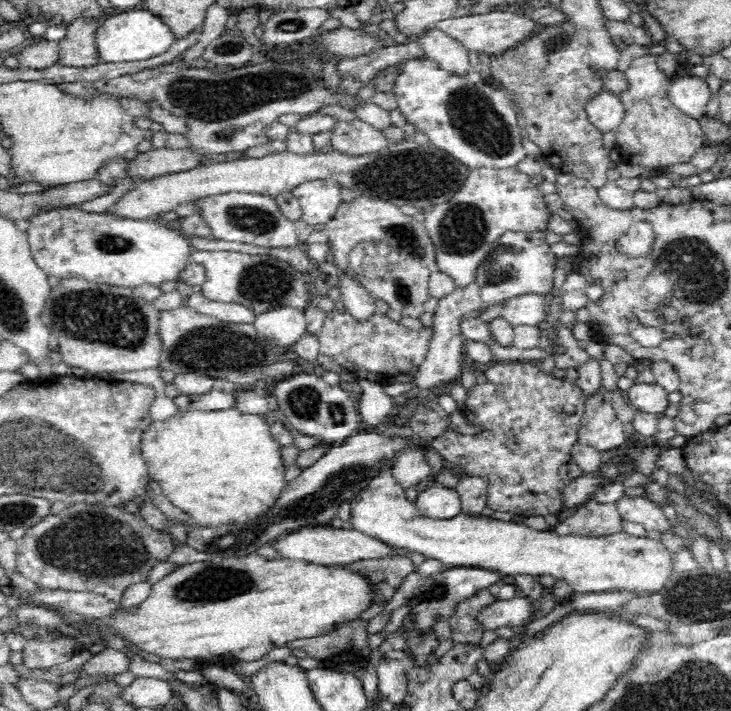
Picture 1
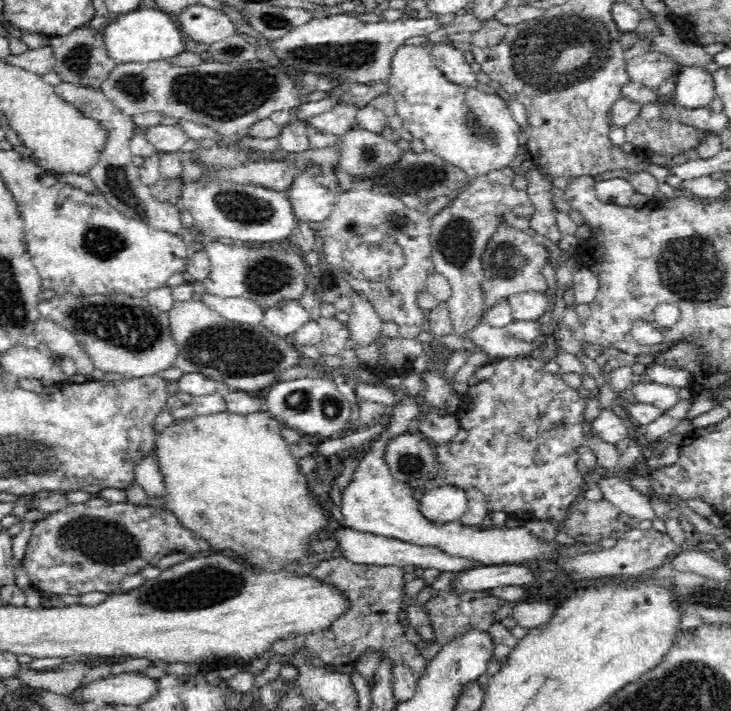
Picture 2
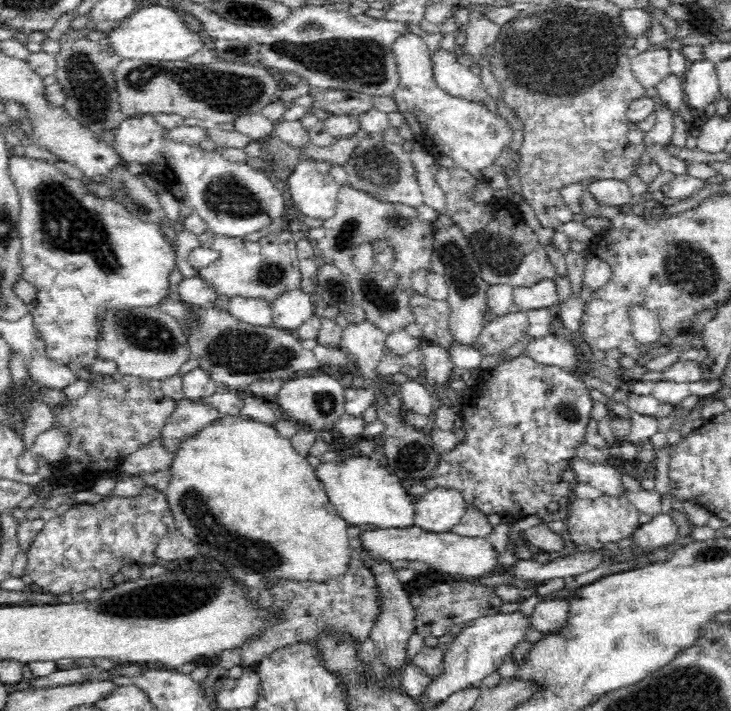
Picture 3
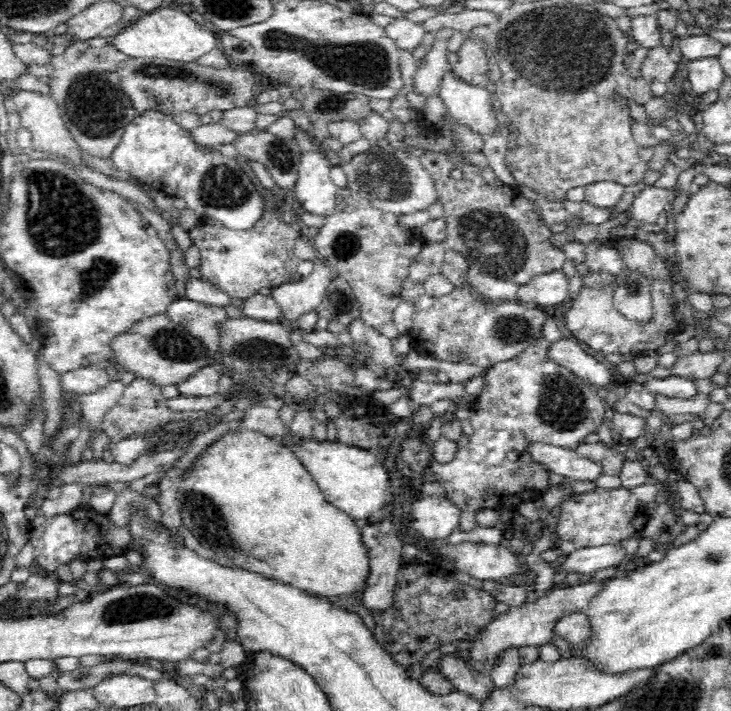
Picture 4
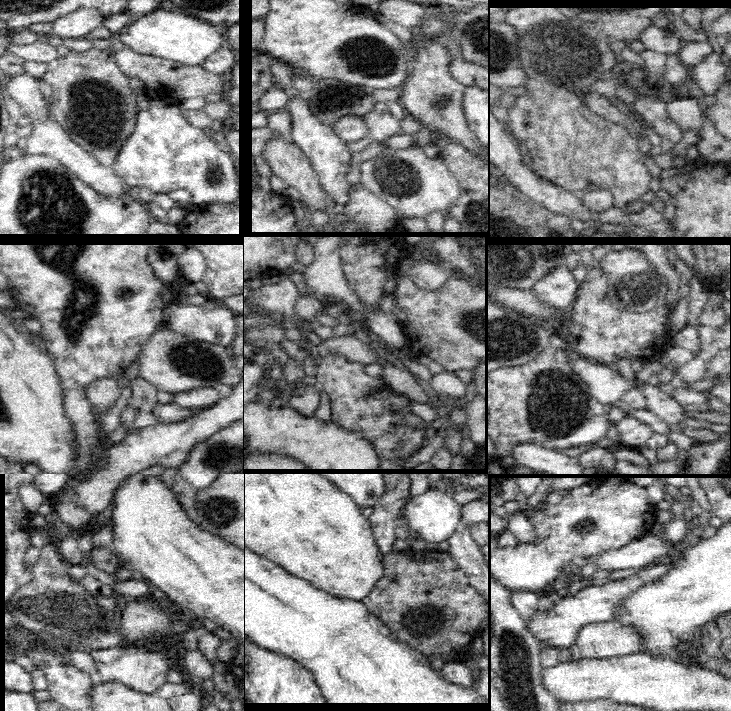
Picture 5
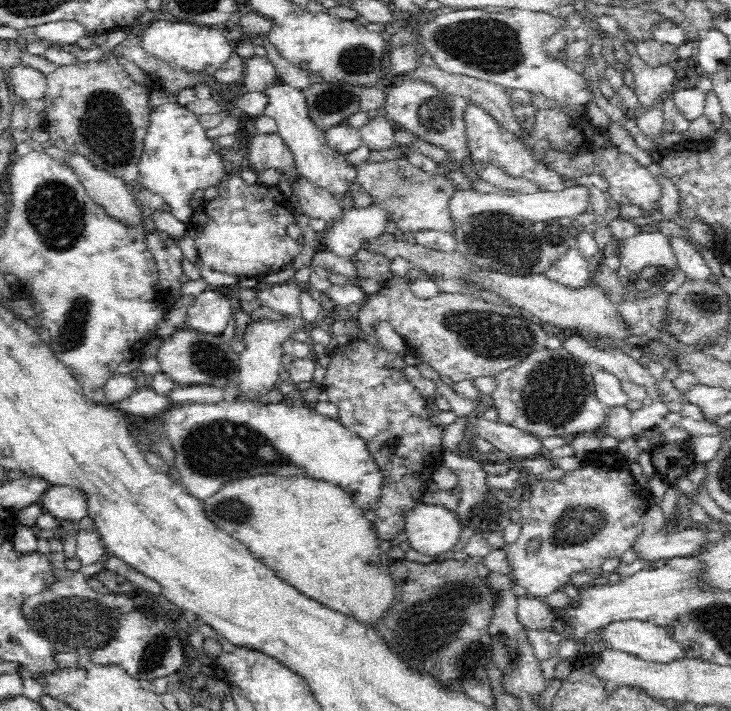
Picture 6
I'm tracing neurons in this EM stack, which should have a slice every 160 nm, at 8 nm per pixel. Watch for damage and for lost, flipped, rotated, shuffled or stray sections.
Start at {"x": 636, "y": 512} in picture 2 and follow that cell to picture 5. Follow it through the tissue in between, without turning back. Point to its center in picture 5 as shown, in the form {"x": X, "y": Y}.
{"x": 547, "y": 462}

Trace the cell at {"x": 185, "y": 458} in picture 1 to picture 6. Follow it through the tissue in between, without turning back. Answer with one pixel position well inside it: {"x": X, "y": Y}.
{"x": 309, "y": 533}

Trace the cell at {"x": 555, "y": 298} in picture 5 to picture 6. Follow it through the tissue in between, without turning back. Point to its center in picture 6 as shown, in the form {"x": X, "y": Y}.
{"x": 572, "y": 271}

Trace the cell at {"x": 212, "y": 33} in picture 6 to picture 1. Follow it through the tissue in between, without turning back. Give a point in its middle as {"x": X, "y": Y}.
{"x": 133, "y": 36}

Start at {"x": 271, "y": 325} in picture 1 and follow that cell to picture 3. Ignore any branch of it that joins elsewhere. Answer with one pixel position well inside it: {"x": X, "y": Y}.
{"x": 293, "y": 309}

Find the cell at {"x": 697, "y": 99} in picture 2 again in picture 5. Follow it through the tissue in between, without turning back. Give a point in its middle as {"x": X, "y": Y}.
{"x": 713, "y": 73}

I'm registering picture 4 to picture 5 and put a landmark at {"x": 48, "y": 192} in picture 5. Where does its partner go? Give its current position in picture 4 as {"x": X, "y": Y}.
{"x": 53, "y": 196}

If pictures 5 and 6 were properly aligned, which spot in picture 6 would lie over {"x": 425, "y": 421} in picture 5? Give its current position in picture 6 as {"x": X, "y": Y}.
{"x": 427, "y": 427}

